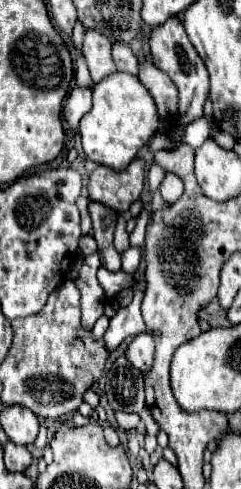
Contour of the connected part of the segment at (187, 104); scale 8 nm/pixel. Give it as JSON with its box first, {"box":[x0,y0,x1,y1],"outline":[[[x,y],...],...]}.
{"box":[149,16,209,128],"outline":[[[171,16],[167,22],[155,26],[151,30],[149,36],[149,46],[151,46],[151,56],[157,68],[161,68],[163,72],[167,72],[167,76],[175,82],[175,86],[179,88],[179,110],[181,116],[175,120],[175,128],[181,128],[185,124],[189,124],[191,120],[199,118],[203,114],[203,102],[209,94],[209,76],[207,76],[207,68],[201,60],[201,56],[195,52],[193,44],[189,42],[185,28],[181,24],[181,20],[177,16]]]}

